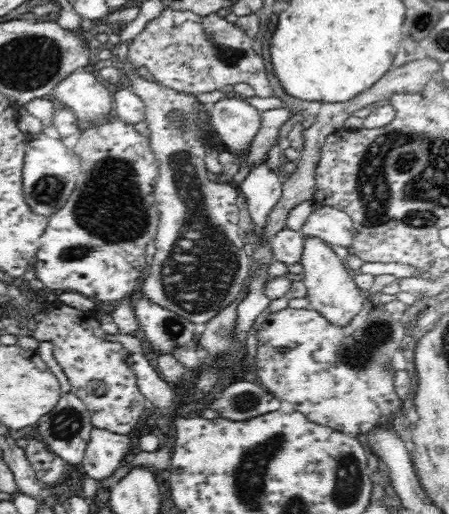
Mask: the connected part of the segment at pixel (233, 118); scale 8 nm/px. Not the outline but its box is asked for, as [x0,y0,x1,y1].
[210,96,260,155]

